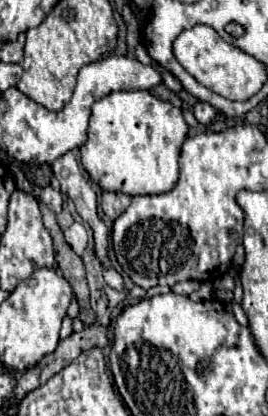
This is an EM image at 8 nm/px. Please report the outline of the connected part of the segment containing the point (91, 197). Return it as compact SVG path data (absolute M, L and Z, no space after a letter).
M71 152L59 156L53 162L53 172L55 172L55 178L61 184L61 192L67 194L75 202L75 208L77 208L79 216L91 226L93 238L95 238L95 254L97 254L101 266L107 264L107 260L109 260L109 256L107 256L109 230L103 224L103 220L99 220L97 194L93 192L93 188L89 186L89 182L81 174L81 168L79 168L75 156Z

